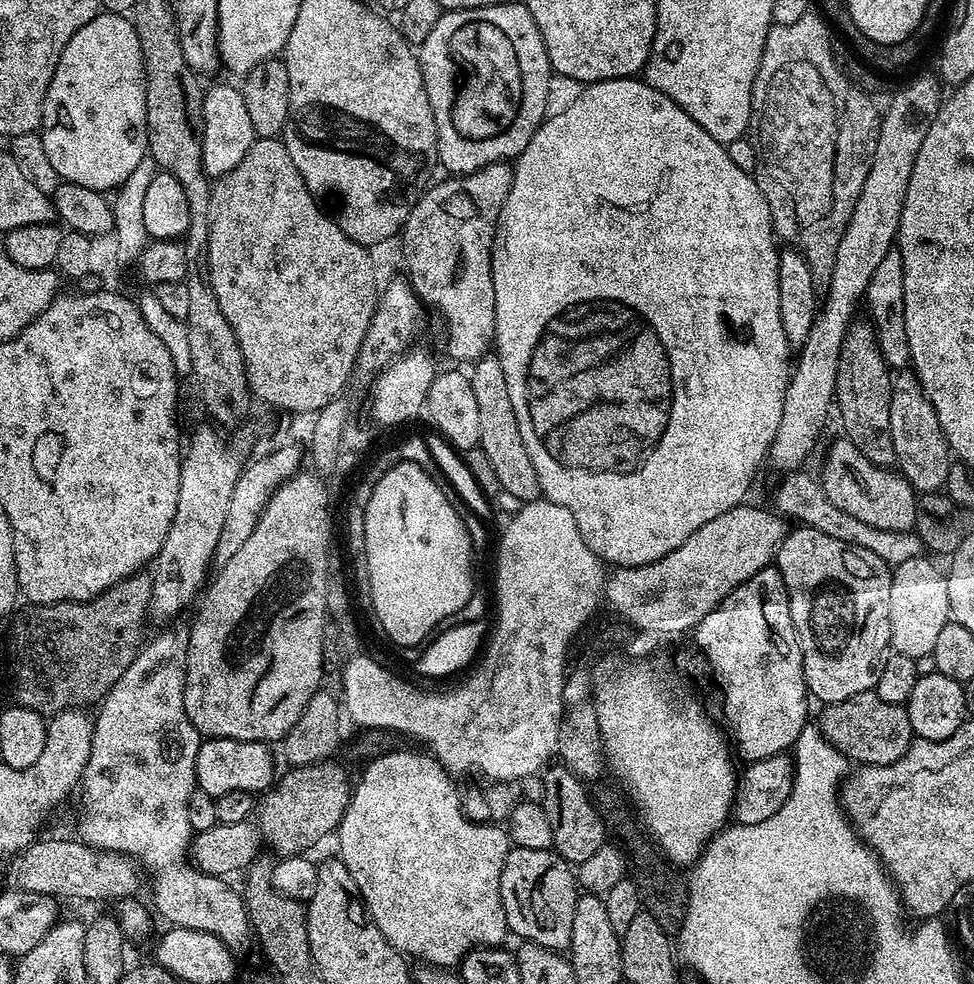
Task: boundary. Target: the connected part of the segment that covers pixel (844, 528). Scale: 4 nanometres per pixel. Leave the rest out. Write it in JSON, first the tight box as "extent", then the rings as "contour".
{"extent":[776,470,922,566],"contour":[[[792,470],[788,476],[776,488],[777,513],[783,514],[789,521],[799,522],[801,525],[817,528],[822,534],[830,534],[830,538],[838,538],[838,542],[846,542],[850,546],[862,546],[862,550],[870,550],[870,554],[878,554],[882,562],[890,566],[910,562],[910,558],[918,558],[922,555],[922,543],[915,531],[899,532],[898,530],[878,530],[874,526],[866,526],[866,522],[858,522],[846,510],[838,510],[830,498],[826,498],[819,479],[810,477],[804,470]]]}

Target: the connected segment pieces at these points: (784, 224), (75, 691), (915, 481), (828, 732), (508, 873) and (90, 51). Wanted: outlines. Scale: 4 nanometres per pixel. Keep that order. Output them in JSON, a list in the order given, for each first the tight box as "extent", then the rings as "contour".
[{"extent":[747,11,881,278],"contour":[[[808,11],[805,16],[798,18],[798,22],[790,22],[790,26],[773,24],[768,29],[768,37],[762,50],[762,58],[758,66],[758,74],[754,78],[752,87],[752,109],[750,110],[750,122],[748,123],[747,135],[756,147],[756,170],[754,179],[758,190],[766,198],[772,215],[772,231],[785,245],[791,246],[802,254],[809,267],[812,268],[813,277],[827,278],[834,266],[834,254],[838,254],[838,242],[842,242],[842,234],[850,222],[850,214],[854,214],[854,202],[858,202],[858,194],[862,194],[862,182],[866,182],[866,174],[870,174],[870,162],[874,162],[874,146],[880,133],[881,109],[876,109],[876,104],[860,88],[855,88],[844,77],[842,69],[836,65],[832,57],[832,48],[828,45],[828,28],[823,15],[815,11]]]},{"extent":[11,570,152,714],"contour":[[[144,570],[118,582],[92,600],[67,600],[25,607],[25,612],[11,621],[12,684],[17,688],[15,703],[41,714],[65,712],[67,708],[84,710],[89,707],[87,704],[99,705],[114,682],[126,674],[126,666],[134,662],[145,643],[144,623],[150,620],[151,607],[152,577]]]},{"extent":[890,370,952,494],"contour":[[[910,370],[897,373],[892,380],[890,434],[894,443],[895,465],[908,484],[920,494],[941,491],[952,463],[951,449],[938,416],[934,414],[934,406],[926,398],[915,373]]]},{"extent":[818,691,914,766],"contour":[[[875,691],[854,694],[854,698],[846,698],[846,702],[823,705],[822,711],[824,713],[818,719],[818,727],[826,742],[830,742],[830,746],[860,766],[886,766],[890,762],[898,762],[898,758],[906,754],[914,739],[907,707],[882,702]]]},{"extent":[499,847,578,951],"contour":[[[511,847],[502,866],[499,894],[508,929],[514,936],[552,951],[567,951],[578,885],[573,869],[555,851]]]},{"extent":[42,11,149,194],"contour":[[[101,11],[70,42],[58,58],[50,90],[46,90],[42,135],[46,154],[58,170],[61,181],[86,186],[105,194],[119,189],[138,167],[138,162],[149,155],[146,122],[146,82],[142,47],[138,34],[127,15]]]}]

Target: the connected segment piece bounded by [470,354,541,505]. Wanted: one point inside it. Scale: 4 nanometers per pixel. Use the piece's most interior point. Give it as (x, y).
(500, 438)

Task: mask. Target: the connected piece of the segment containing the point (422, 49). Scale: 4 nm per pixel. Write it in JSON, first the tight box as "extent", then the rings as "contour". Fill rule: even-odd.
{"extent":[418,2,554,176],"contour":[[[493,2],[485,8],[445,11],[438,18],[438,26],[430,30],[426,42],[419,45],[418,55],[426,94],[434,110],[436,156],[445,173],[465,176],[491,164],[515,161],[522,150],[526,150],[530,138],[534,138],[546,119],[549,111],[548,87],[554,81],[552,63],[548,61],[542,34],[527,3]]]}

